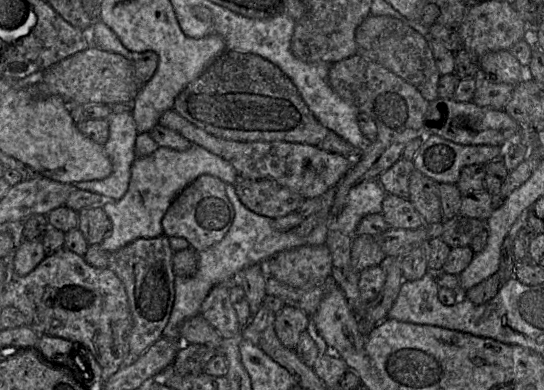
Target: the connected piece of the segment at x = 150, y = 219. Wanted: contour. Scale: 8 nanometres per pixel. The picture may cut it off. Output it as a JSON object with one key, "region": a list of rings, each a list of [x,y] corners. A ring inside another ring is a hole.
{"region":[[[196,144],[185,151],[159,146],[148,156],[136,157],[125,195],[117,201],[104,200],[102,203],[112,223],[111,233],[100,243],[102,248],[112,253],[138,238],[164,235],[162,219],[169,206],[188,184],[202,174],[210,174],[229,184],[238,179],[235,168],[228,161]]]}

